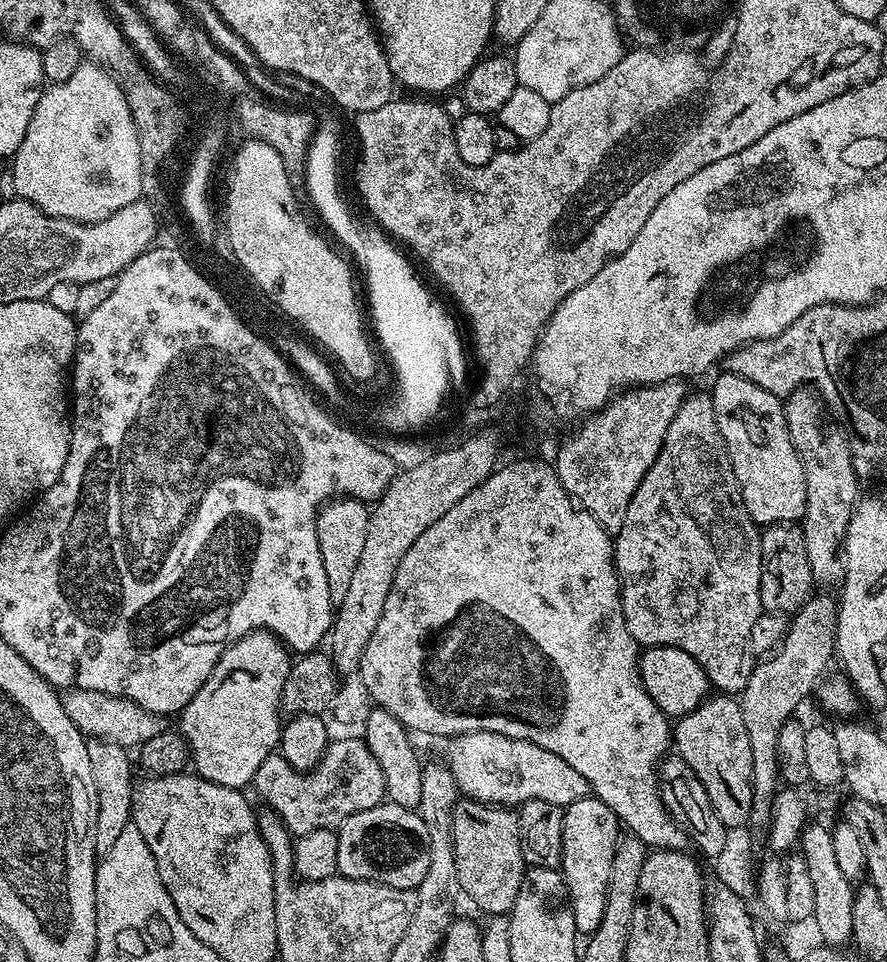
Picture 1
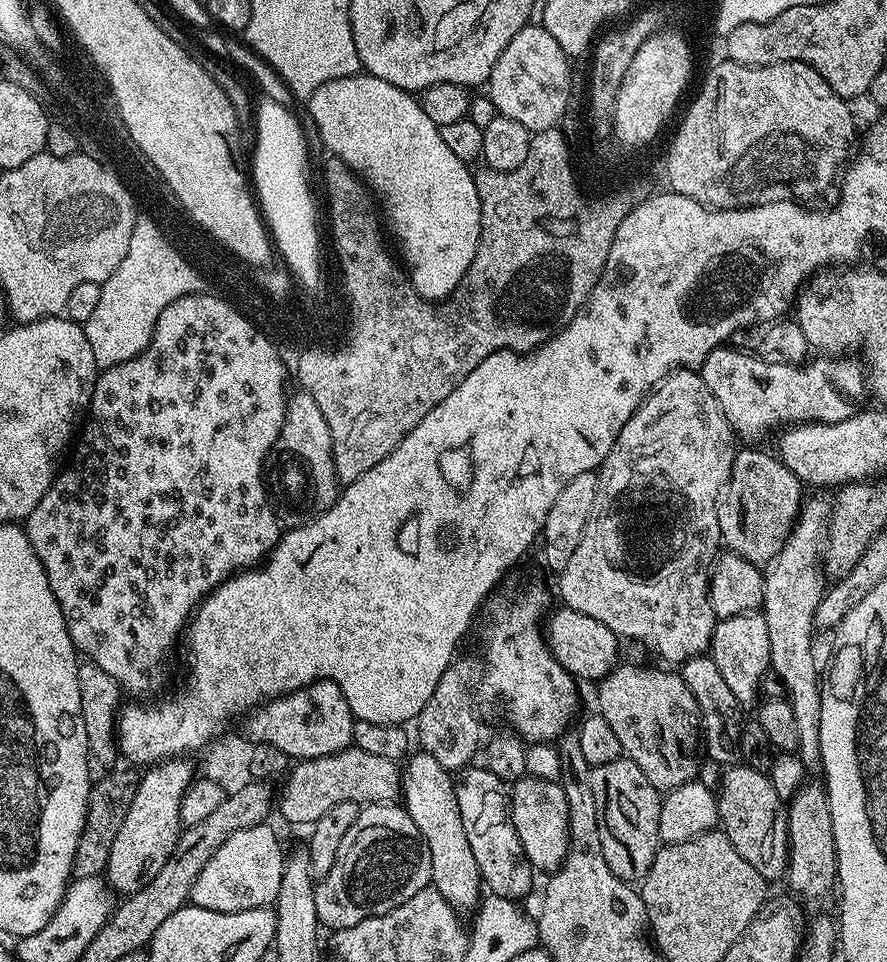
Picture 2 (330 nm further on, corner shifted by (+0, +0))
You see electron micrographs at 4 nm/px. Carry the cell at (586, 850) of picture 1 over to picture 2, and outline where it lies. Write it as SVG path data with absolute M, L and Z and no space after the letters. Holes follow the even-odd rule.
M525 774L515 781L511 788L510 807L514 830L518 830L518 842L522 842L522 850L526 850L526 858L537 873L551 874L562 866L570 842L570 818L564 785Z

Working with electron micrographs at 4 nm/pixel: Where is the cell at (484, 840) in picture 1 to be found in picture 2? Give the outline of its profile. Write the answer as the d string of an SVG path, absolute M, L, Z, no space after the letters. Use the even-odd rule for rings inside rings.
M349 746L329 756L293 763L284 782L278 788L278 816L280 812L281 818L292 824L311 826L318 818L322 818L322 814L326 814L326 810L334 810L338 802L354 802L361 806L393 803L402 792L402 768L395 760L378 758L374 754L366 754L366 750Z

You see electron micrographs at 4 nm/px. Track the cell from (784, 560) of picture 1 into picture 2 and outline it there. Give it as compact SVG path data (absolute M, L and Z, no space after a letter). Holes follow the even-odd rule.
M744 446L739 449L732 463L732 473L728 479L728 486L726 491L723 493L722 499L719 501L716 510L716 527L720 530L721 541L726 545L729 553L746 558L746 562L755 564L757 566L767 566L774 557L778 554L778 550L782 550L782 546L786 542L786 538L792 533L792 527L796 524L796 519L800 517L800 505L804 503L806 499L806 488L805 485L800 483L800 479L795 476L784 463L780 461L779 455L773 454L772 456L768 452L763 452L760 446Z

